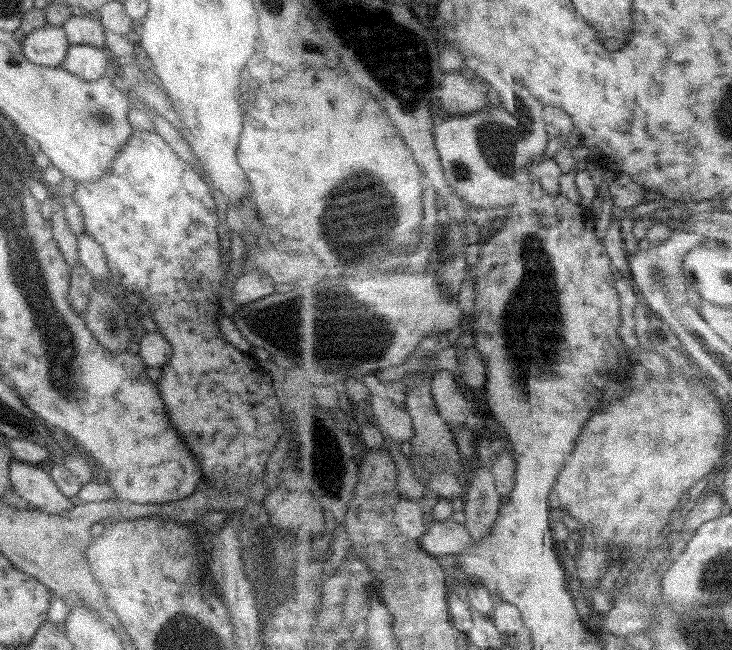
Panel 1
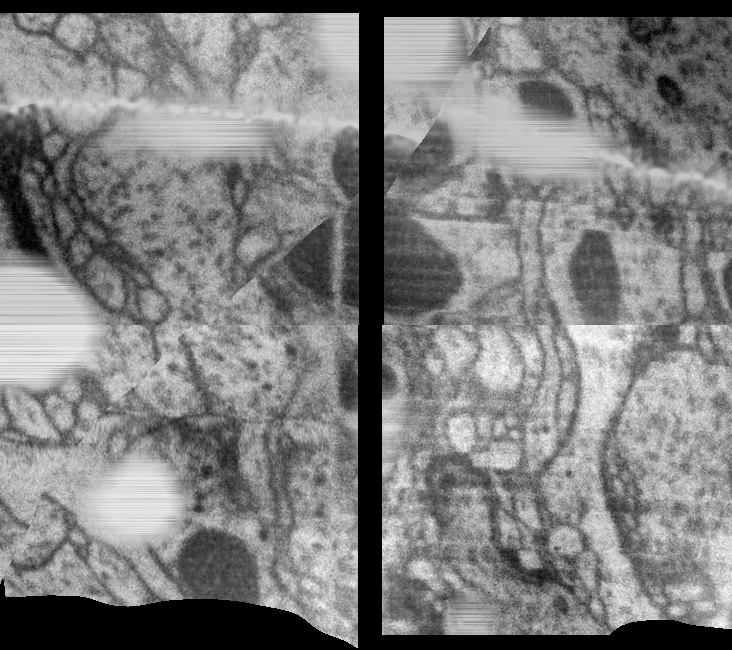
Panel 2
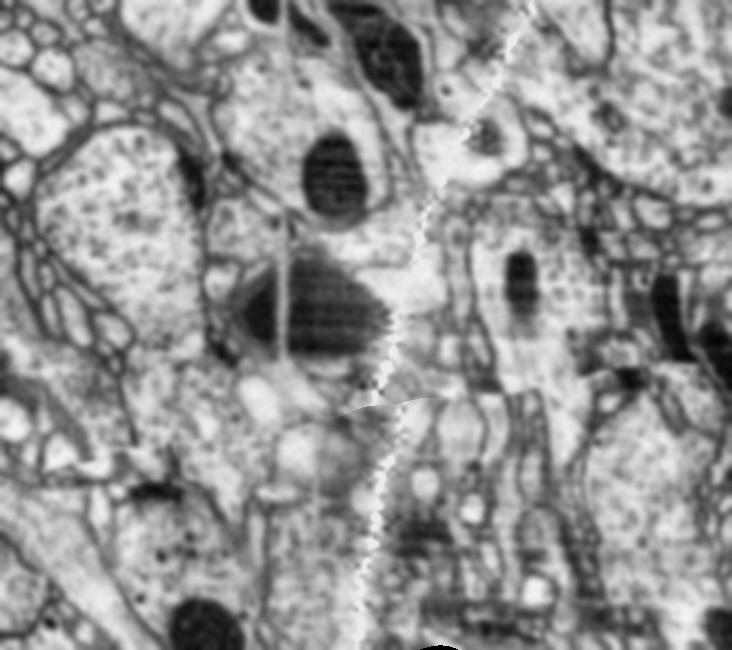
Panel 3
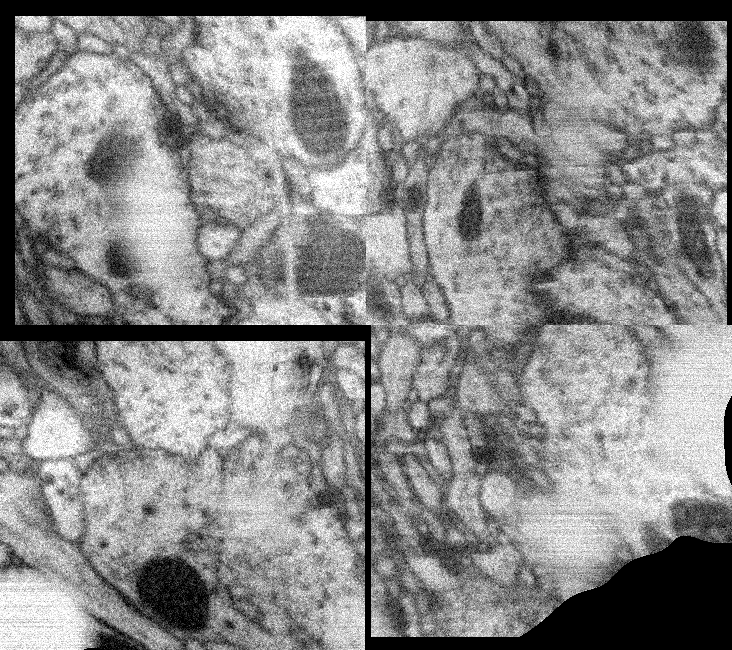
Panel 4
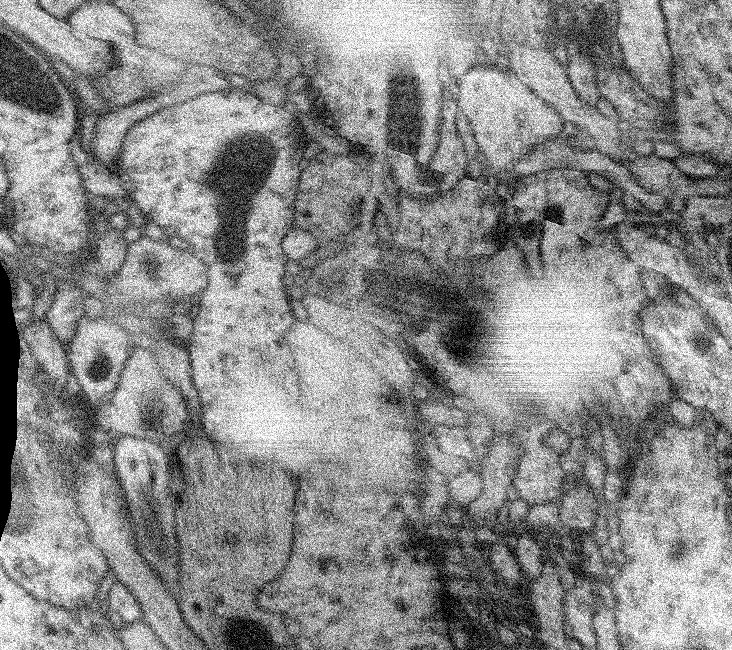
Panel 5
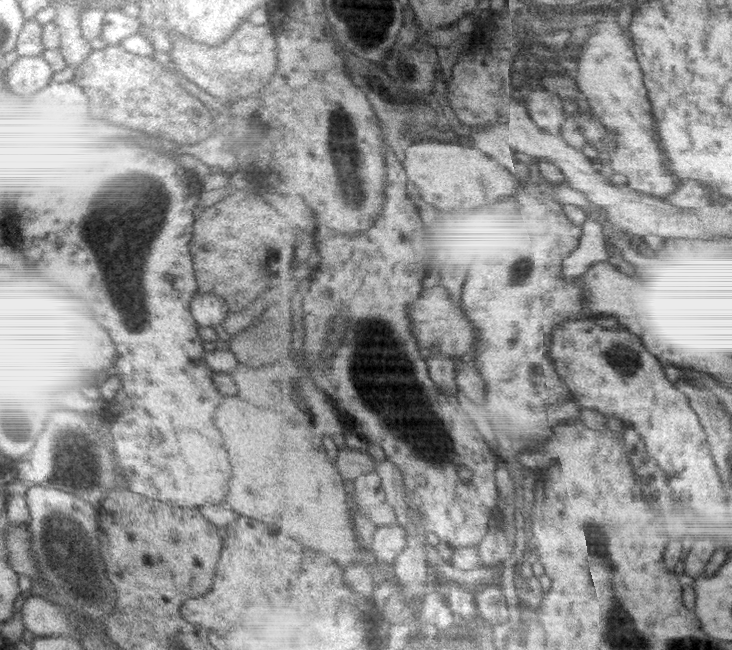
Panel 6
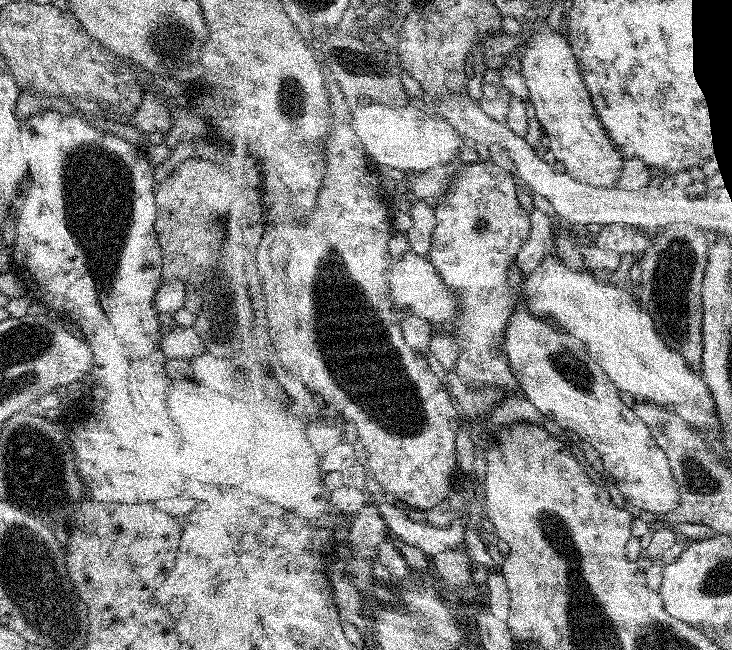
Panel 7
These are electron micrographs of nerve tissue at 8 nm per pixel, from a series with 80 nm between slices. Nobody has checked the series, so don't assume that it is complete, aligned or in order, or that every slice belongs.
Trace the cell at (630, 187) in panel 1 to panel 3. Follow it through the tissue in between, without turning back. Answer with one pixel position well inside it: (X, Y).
(653, 212)

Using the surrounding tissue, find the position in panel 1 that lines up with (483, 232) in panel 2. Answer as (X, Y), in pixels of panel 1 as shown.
(428, 287)

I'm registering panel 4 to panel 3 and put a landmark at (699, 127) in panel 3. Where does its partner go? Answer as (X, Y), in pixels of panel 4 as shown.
(627, 63)

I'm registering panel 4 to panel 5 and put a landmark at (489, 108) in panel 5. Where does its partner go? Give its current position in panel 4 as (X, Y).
(395, 75)

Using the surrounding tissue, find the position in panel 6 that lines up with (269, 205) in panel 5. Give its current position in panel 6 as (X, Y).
(163, 263)

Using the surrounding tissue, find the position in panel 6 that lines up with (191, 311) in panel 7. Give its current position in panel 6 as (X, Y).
(229, 330)

